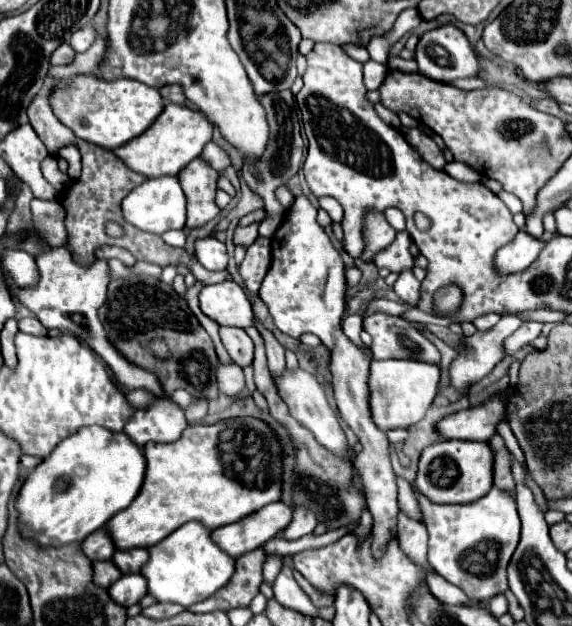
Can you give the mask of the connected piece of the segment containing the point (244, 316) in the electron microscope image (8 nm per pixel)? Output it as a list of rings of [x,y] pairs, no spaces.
[[[225,279],[223,283],[203,287],[199,293],[199,303],[201,311],[219,325],[243,329],[253,325],[251,303],[233,279]]]

